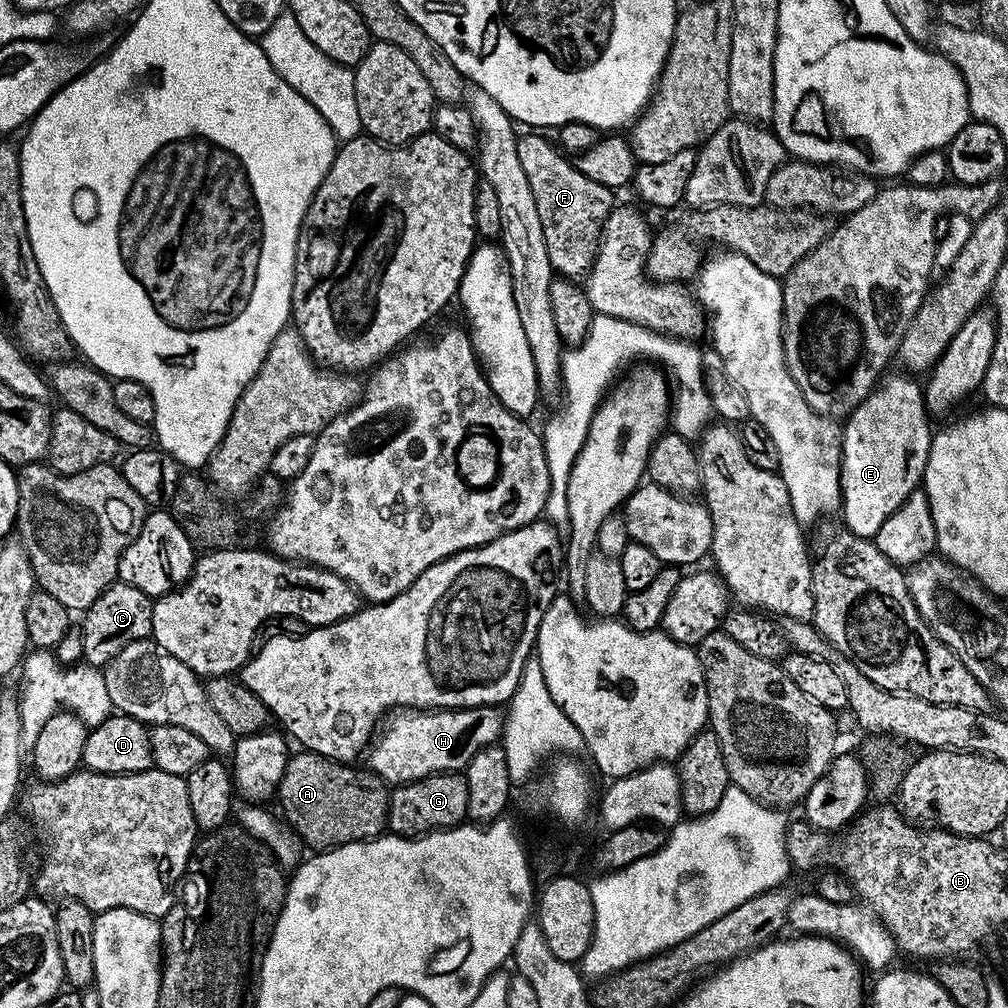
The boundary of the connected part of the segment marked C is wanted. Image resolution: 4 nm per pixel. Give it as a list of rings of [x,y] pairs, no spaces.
[[[123,582],[111,584],[102,594],[98,594],[91,606],[83,609],[82,627],[84,630],[84,660],[93,666],[103,666],[110,661],[130,642],[147,640],[152,634],[153,597],[142,594],[138,586]]]

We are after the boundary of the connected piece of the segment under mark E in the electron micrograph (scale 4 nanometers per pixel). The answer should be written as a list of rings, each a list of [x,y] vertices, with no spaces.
[[[903,375],[885,379],[842,424],[840,498],[843,527],[856,536],[875,538],[882,522],[906,502],[911,492],[921,487],[924,479],[934,428],[928,425],[930,413],[924,406],[921,381]]]

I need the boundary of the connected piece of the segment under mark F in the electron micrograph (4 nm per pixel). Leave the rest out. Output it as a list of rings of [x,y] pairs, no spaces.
[[[521,135],[516,145],[526,182],[530,182],[534,214],[542,221],[542,234],[546,234],[546,254],[550,254],[552,271],[564,278],[587,277],[596,261],[601,229],[614,207],[613,189],[586,178],[553,141],[552,145],[544,137],[547,135],[532,135],[536,136]]]

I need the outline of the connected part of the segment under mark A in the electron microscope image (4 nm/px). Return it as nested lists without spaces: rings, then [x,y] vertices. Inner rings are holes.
[[[300,750],[297,753],[297,756],[296,753],[289,755],[288,765],[280,779],[278,801],[280,800],[280,808],[284,811],[283,819],[291,825],[295,835],[304,844],[308,843],[312,850],[327,850],[350,842],[374,840],[388,828],[390,788],[380,776],[363,767],[356,768],[360,766],[353,766],[348,762],[331,760],[317,752]]]

